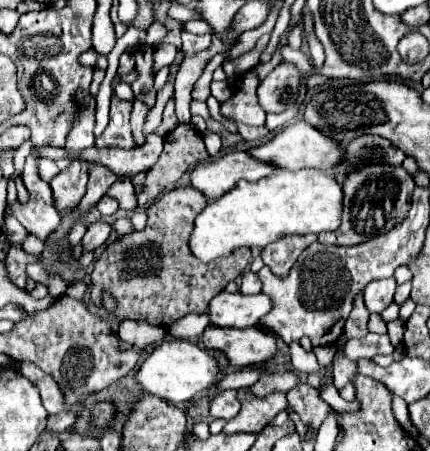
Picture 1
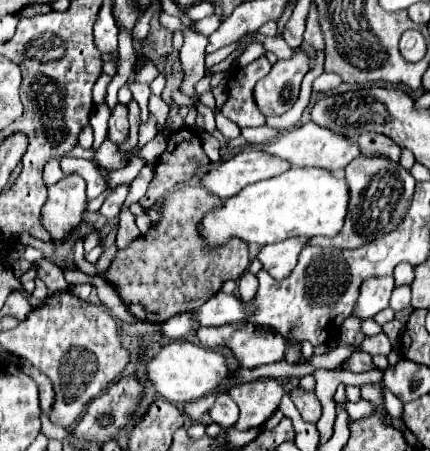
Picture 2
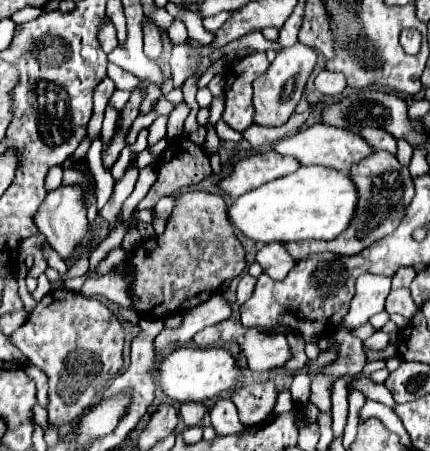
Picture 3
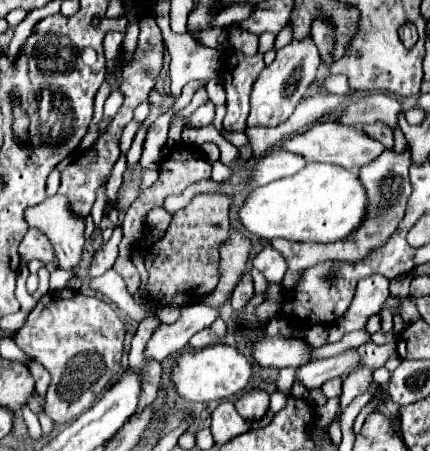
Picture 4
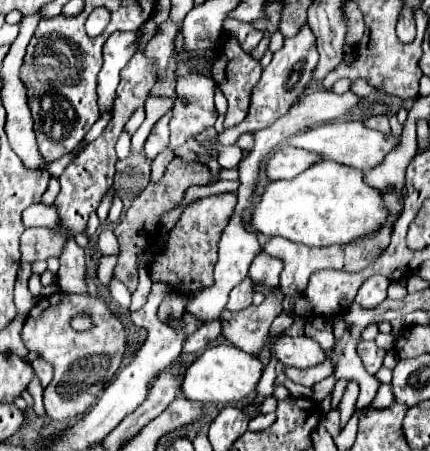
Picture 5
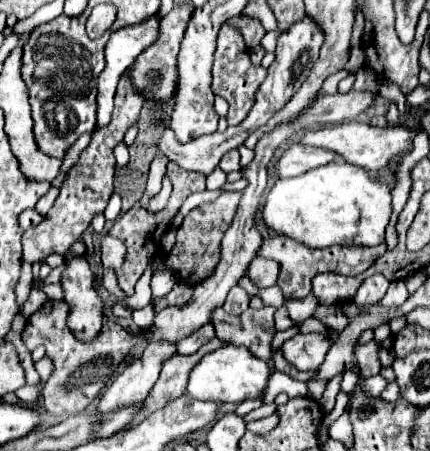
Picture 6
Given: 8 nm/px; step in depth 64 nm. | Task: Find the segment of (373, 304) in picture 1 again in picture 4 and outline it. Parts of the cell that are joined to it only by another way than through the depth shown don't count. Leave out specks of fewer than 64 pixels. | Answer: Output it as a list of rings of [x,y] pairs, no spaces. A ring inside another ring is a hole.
[[[372,274],[364,280],[360,280],[356,288],[356,296],[350,304],[350,308],[328,330],[328,342],[338,342],[344,334],[354,330],[362,330],[366,320],[380,312],[384,300],[390,296],[388,290],[388,278],[380,274]]]

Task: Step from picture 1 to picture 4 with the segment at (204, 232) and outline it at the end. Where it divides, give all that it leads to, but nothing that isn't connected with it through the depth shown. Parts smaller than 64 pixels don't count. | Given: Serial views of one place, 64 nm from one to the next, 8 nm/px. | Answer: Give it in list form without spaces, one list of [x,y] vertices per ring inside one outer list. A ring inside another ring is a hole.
[[[308,162],[296,176],[256,188],[240,210],[240,220],[244,228],[258,238],[330,244],[344,240],[362,226],[368,214],[368,202],[366,188],[356,172],[336,164]]]

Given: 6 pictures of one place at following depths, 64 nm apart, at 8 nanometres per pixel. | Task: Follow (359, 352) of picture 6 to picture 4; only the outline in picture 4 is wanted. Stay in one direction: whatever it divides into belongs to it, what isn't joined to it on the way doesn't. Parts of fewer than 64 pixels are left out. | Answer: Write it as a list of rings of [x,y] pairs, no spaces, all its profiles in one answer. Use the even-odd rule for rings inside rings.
[[[366,342],[357,348],[364,366],[369,367],[373,371],[384,366],[387,359],[396,353],[396,343],[377,346],[372,342]]]

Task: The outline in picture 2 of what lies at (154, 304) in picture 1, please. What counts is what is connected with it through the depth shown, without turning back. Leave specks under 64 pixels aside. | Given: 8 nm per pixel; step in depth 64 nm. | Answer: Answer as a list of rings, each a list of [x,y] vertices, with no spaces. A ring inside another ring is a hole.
[[[184,186],[162,198],[160,206],[164,214],[162,222],[150,228],[146,236],[136,238],[128,248],[120,250],[114,264],[104,274],[104,280],[118,288],[126,308],[138,320],[154,324],[162,324],[174,314],[194,312],[212,298],[226,280],[238,280],[250,264],[248,246],[238,238],[230,238],[218,248],[204,248],[200,222],[210,210],[222,206],[218,196],[212,196],[204,188]]]

